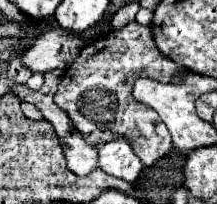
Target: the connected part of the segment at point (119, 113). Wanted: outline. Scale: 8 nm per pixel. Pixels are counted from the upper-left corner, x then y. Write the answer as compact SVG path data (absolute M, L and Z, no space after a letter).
M132 21L126 27L112 31L82 49L78 59L66 69L54 95L54 103L68 113L74 127L90 145L102 145L110 139L128 137L128 143L132 143L138 159L146 167L150 167L156 159L164 157L172 149L172 141L158 113L132 97L134 81L140 77L148 77L169 83L176 75L186 73L186 67L170 61L158 51L150 27Z

